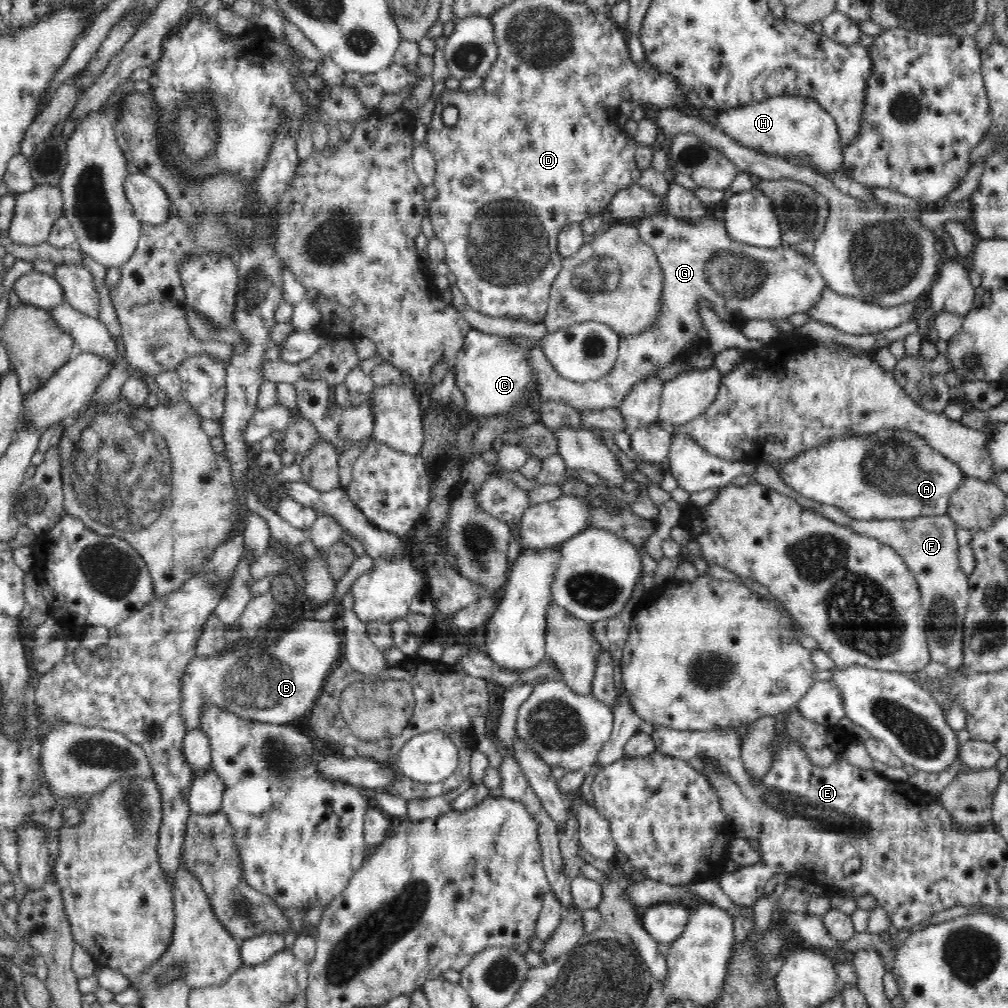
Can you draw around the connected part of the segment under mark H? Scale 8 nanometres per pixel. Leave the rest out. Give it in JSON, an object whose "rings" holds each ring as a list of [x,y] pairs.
{"rings":[[[802,95],[772,96],[748,106],[724,110],[714,120],[728,136],[754,152],[784,161],[788,158],[810,161],[820,175],[846,175],[837,124],[833,116],[812,98]]]}

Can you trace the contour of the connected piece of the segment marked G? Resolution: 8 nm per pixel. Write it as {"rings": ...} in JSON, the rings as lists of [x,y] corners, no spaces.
{"rings":[[[669,214],[640,218],[637,230],[640,237],[652,247],[660,263],[664,277],[662,291],[662,310],[656,322],[643,333],[630,337],[621,337],[618,356],[610,372],[594,382],[572,382],[566,380],[552,366],[542,349],[534,347],[528,350],[528,361],[536,369],[539,380],[539,397],[541,402],[558,400],[573,406],[579,413],[586,410],[606,410],[606,408],[620,408],[622,400],[628,396],[630,389],[638,382],[653,378],[654,374],[668,364],[676,363],[684,354],[689,354],[692,346],[695,350],[702,350],[708,340],[707,330],[698,312],[699,301],[710,302],[714,312],[722,322],[728,322],[738,327],[746,320],[776,320],[786,319],[797,313],[806,313],[820,302],[827,282],[820,276],[815,262],[811,257],[798,253],[795,248],[784,245],[779,248],[762,248],[737,242],[730,238],[724,226],[724,221],[716,220],[712,215],[695,221],[679,219]]]}

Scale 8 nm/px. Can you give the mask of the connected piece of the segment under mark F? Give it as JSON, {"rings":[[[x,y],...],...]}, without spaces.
{"rings":[[[771,464],[757,465],[751,474],[751,482],[761,484],[793,498],[800,506],[811,509],[812,512],[842,526],[851,528],[856,534],[875,538],[886,546],[891,546],[903,559],[908,570],[912,571],[921,592],[921,605],[927,626],[927,642],[932,661],[943,664],[948,669],[962,667],[963,652],[963,622],[970,601],[970,583],[968,575],[960,569],[958,560],[958,541],[956,540],[957,524],[948,514],[942,516],[920,516],[912,520],[854,520],[843,510],[832,505],[825,505],[802,496],[790,488]]]}

